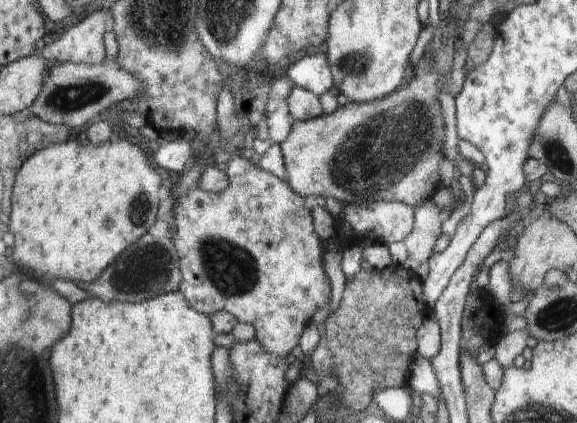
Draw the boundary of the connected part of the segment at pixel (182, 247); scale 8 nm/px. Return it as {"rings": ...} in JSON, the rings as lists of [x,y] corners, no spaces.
{"rings":[[[240,152],[231,156],[227,164],[226,174],[229,185],[223,193],[209,193],[203,191],[198,185],[193,185],[187,193],[177,197],[173,204],[172,216],[175,232],[172,240],[173,247],[179,255],[181,270],[181,283],[178,290],[195,311],[201,311],[201,313],[208,316],[213,312],[226,311],[236,317],[239,322],[252,325],[256,331],[256,339],[261,343],[261,347],[265,349],[265,352],[271,353],[273,356],[286,358],[290,353],[297,350],[299,338],[304,329],[312,323],[311,318],[315,315],[315,311],[325,307],[330,300],[331,286],[327,275],[325,275],[325,269],[323,269],[324,250],[321,247],[321,237],[315,231],[313,217],[309,208],[305,206],[305,200],[299,194],[296,194],[285,181],[281,181],[279,177],[271,175],[268,171],[254,164],[251,159],[243,158]]]}

